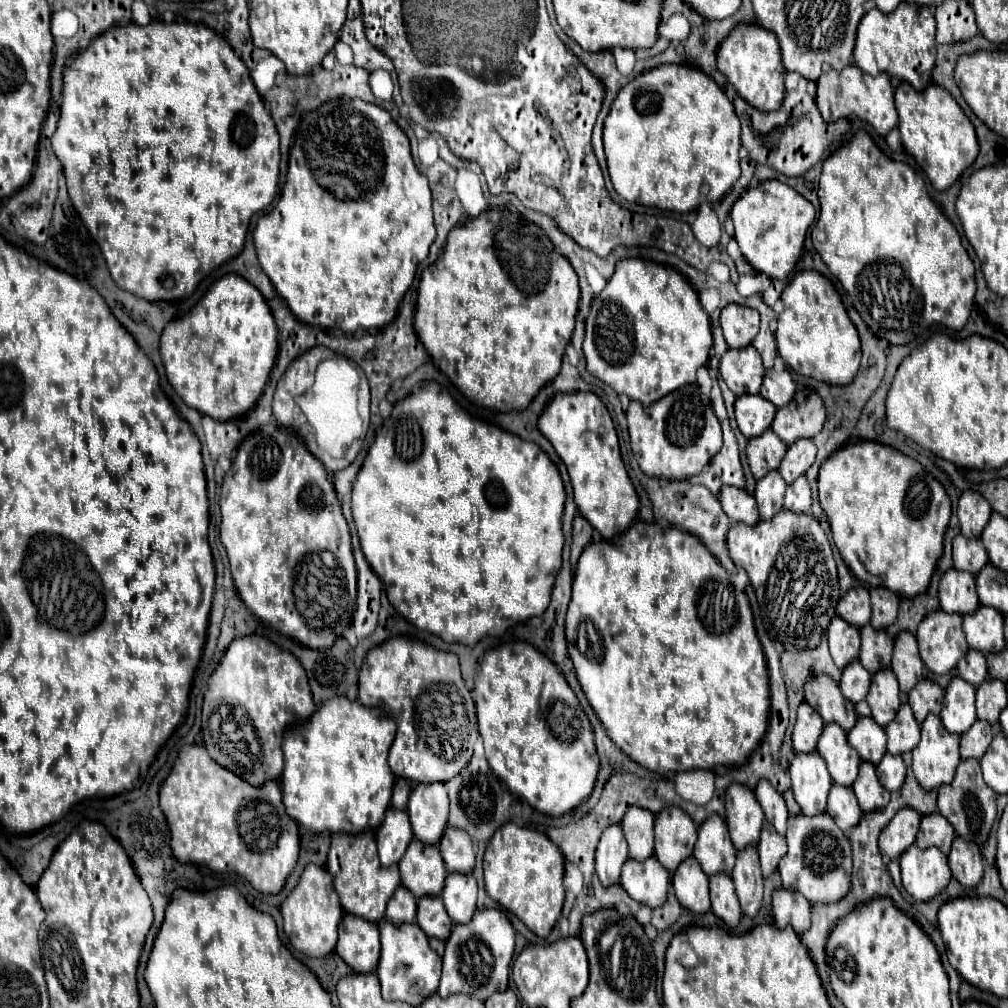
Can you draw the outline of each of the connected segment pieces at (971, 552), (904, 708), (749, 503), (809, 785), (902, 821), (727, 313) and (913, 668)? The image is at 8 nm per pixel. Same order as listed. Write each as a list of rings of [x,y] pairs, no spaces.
[[[956,535],[952,541],[952,547],[954,547],[954,567],[956,569],[976,575],[978,569],[982,569],[982,565],[988,563],[988,553],[980,537],[968,539],[964,535]]]
[[[902,703],[896,717],[884,727],[888,735],[888,753],[890,755],[904,755],[918,743],[920,725],[914,719],[914,713],[908,703]]]
[[[726,485],[726,487],[720,489],[718,499],[720,499],[720,505],[722,505],[724,513],[732,521],[742,521],[746,525],[754,525],[758,521],[756,501],[744,489],[738,489],[734,485]]]
[[[796,753],[788,767],[792,779],[792,793],[802,807],[802,813],[814,817],[826,811],[826,797],[832,787],[826,761],[816,753]]]
[[[904,807],[896,813],[896,817],[882,829],[880,833],[880,853],[898,859],[916,839],[916,831],[920,825],[920,815],[912,807]]]
[[[732,303],[726,309],[722,309],[720,325],[724,331],[726,343],[734,349],[740,349],[754,341],[760,327],[760,315],[756,309]]]
[[[902,631],[896,635],[894,643],[894,655],[892,655],[892,671],[898,677],[900,689],[908,693],[924,673],[924,663],[918,653],[918,643],[916,637],[908,631]]]

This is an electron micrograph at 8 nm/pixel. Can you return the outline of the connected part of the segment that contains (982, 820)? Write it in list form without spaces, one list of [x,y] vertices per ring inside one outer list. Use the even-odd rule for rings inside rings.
[[[962,759],[954,779],[938,787],[938,813],[950,821],[956,835],[974,841],[976,845],[982,845],[988,839],[996,819],[996,793],[984,783],[978,759]]]

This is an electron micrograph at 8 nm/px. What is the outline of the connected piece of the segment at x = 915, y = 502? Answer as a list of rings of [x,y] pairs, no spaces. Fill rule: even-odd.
[[[876,441],[846,443],[822,463],[818,475],[818,499],[842,559],[860,581],[868,585],[886,585],[900,597],[914,597],[926,591],[936,561],[942,555],[942,541],[952,505],[944,487],[932,479],[916,459]]]

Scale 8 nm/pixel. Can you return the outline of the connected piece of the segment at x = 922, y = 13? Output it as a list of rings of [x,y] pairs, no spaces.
[[[902,1],[892,13],[882,13],[880,9],[872,9],[868,11],[860,25],[858,25],[858,35],[856,35],[856,45],[854,45],[854,63],[868,75],[876,75],[876,73],[888,73],[888,75],[896,75],[902,81],[908,81],[914,89],[922,91],[928,83],[930,83],[930,73],[934,69],[934,53],[936,53],[936,19],[930,11],[930,7],[926,5],[912,5]]]

